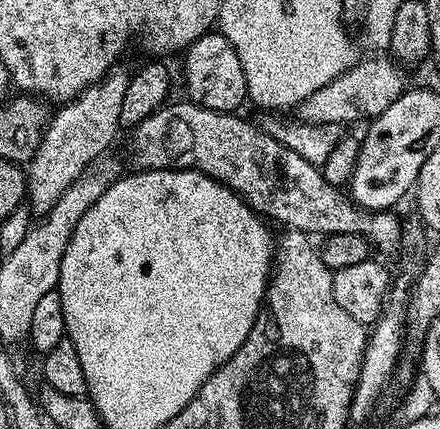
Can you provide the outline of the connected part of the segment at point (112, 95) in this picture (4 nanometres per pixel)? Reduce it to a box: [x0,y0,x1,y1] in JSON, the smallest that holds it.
[27,70,129,213]

